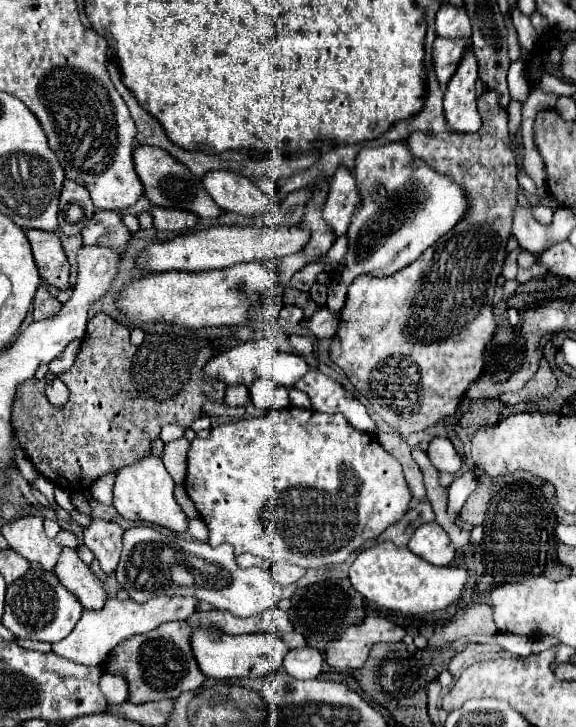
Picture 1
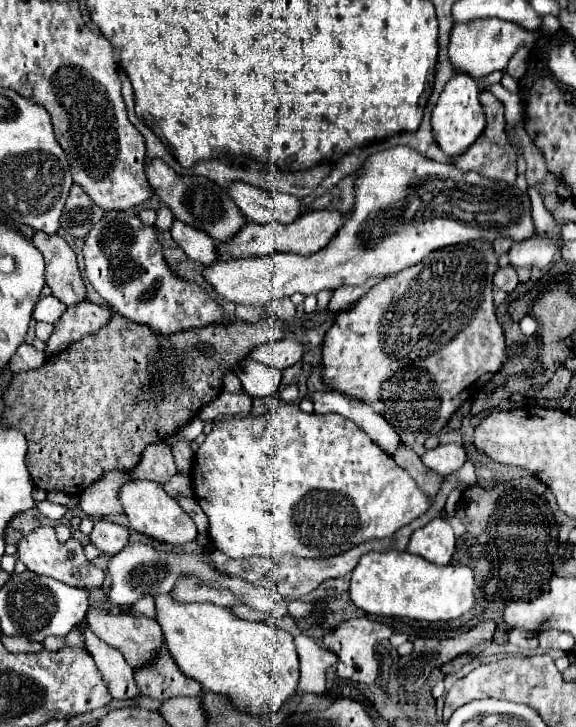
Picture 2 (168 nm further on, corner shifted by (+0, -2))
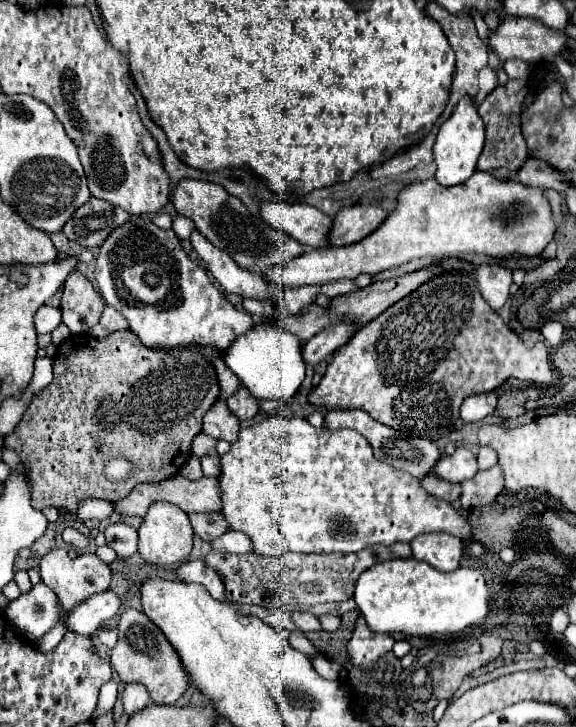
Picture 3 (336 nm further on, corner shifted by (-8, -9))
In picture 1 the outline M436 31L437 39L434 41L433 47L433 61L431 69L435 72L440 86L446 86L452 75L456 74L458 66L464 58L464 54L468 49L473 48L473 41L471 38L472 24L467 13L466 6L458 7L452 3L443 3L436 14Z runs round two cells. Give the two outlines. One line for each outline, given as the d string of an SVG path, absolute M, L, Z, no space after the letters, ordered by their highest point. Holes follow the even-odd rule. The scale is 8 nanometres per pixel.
M443 3L436 14L438 37L458 38L472 34L472 24L466 6L458 7L452 3Z
M471 36L447 38L437 37L433 45L433 61L431 69L435 72L440 86L446 86L452 75L456 74L458 66L468 49L473 48Z

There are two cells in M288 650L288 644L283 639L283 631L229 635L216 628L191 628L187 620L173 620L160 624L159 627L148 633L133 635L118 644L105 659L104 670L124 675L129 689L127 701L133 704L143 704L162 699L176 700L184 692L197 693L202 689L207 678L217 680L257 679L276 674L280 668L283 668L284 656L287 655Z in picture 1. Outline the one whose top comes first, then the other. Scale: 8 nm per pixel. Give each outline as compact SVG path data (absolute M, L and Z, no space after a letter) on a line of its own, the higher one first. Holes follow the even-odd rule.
M173 620L160 624L148 633L133 635L108 654L104 670L124 675L129 689L127 701L133 704L176 700L181 693L197 693L207 678L201 673L192 654L190 633L191 625L187 620Z
M193 627L189 641L201 673L206 678L217 680L257 679L276 674L283 668L284 656L289 650L288 644L283 639L283 631L279 630L229 635L216 628Z

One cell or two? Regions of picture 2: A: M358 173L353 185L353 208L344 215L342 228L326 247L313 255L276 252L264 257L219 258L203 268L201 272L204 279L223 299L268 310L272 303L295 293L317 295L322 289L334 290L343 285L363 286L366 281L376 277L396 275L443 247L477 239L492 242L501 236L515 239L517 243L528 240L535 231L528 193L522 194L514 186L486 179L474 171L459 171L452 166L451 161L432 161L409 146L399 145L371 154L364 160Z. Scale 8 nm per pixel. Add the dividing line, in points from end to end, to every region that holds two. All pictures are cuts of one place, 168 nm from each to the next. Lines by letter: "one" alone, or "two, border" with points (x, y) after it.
A: one

